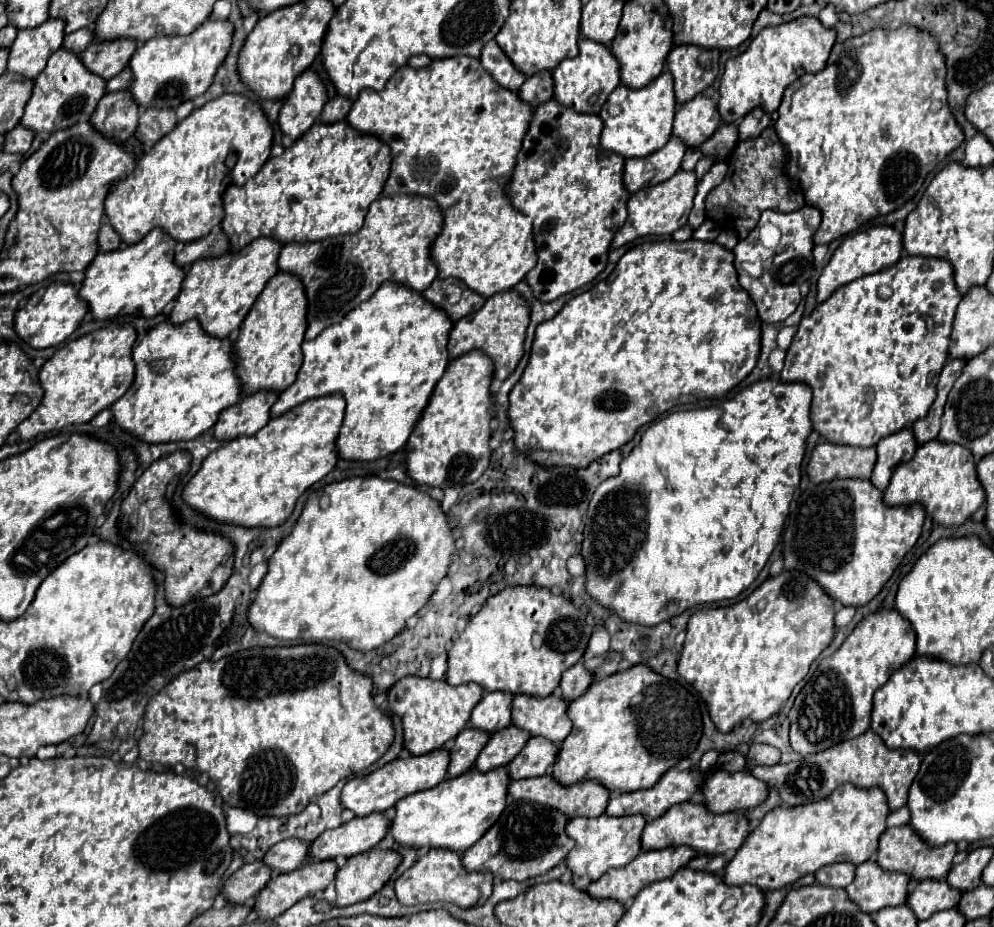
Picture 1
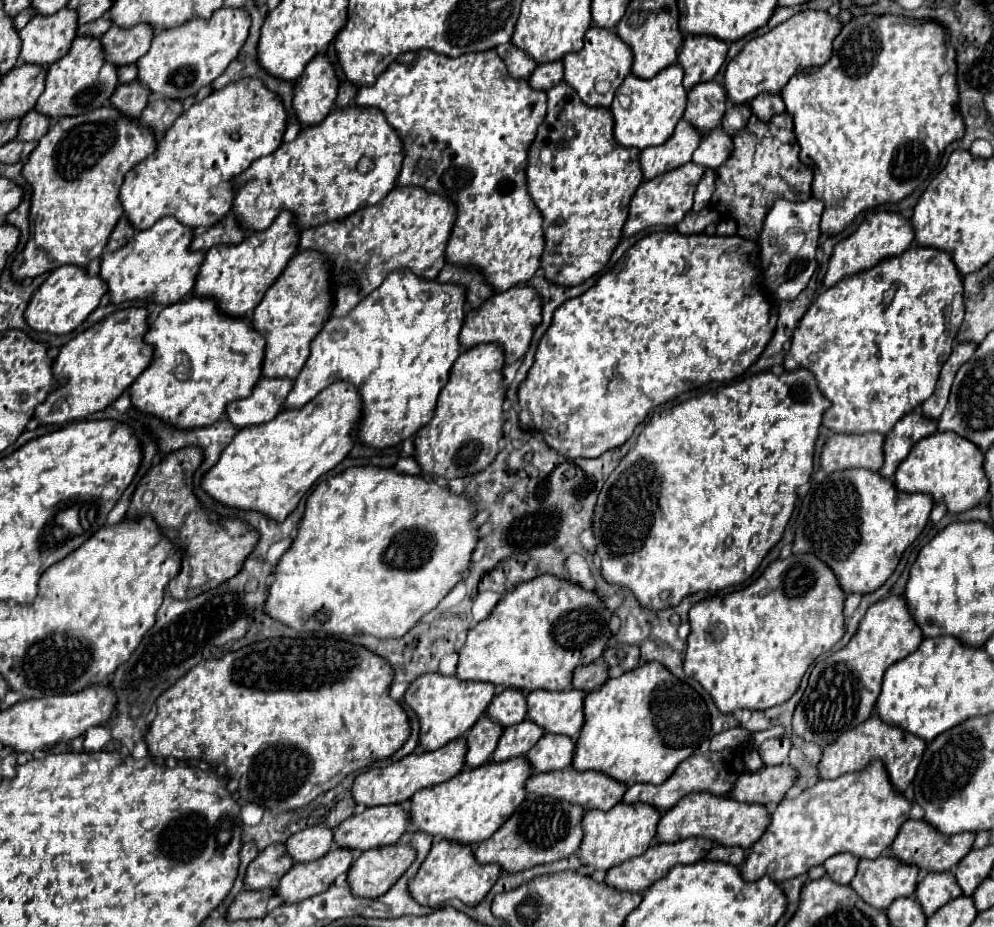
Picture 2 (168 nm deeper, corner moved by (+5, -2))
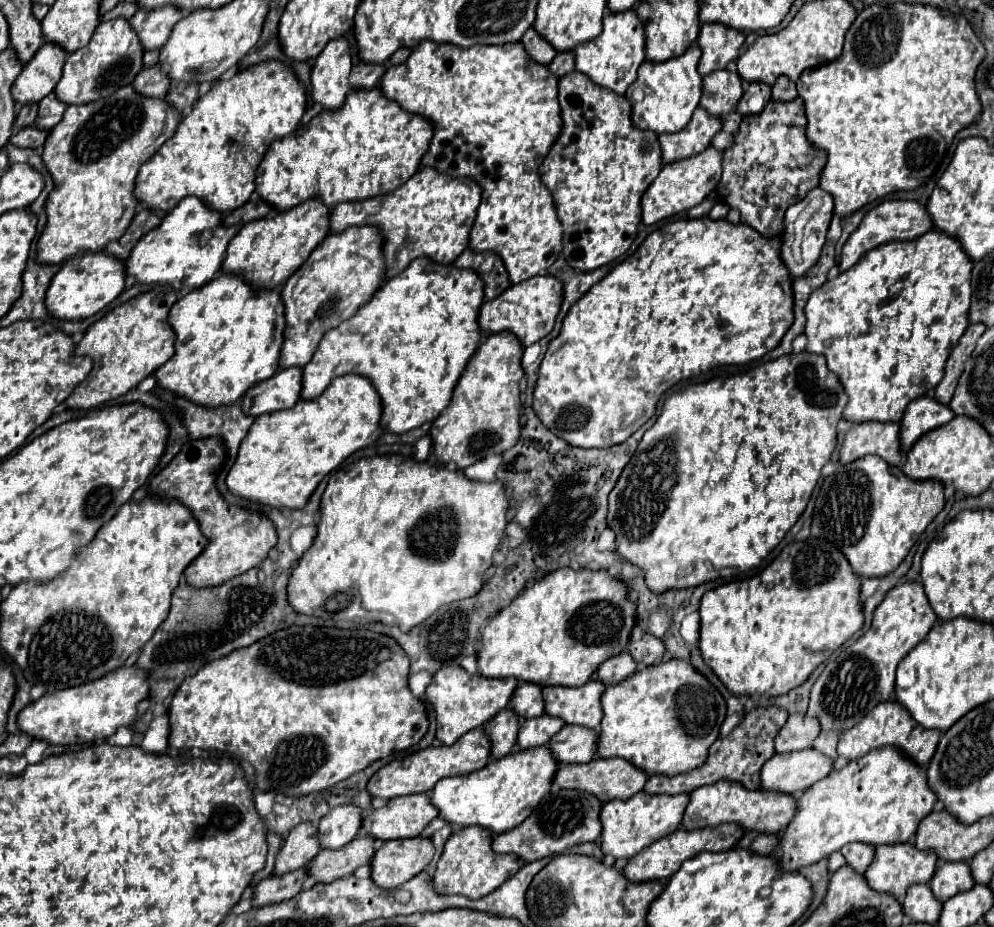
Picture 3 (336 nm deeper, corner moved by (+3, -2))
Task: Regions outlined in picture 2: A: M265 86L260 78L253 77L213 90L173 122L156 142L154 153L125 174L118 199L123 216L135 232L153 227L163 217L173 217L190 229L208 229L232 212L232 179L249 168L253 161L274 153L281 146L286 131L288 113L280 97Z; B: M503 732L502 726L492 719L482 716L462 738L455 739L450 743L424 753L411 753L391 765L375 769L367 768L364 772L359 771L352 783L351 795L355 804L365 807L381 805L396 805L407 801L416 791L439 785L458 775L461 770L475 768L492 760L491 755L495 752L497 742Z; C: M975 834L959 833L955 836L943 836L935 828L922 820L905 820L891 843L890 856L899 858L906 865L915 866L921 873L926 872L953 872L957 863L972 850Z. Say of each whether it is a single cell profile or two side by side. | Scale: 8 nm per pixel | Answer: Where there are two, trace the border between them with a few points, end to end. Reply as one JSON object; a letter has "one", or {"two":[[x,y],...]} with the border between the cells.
{"A":"one","B":{"two":[[463,737],[466,744],[466,750],[463,754],[463,764],[465,766]]},"C":"one"}

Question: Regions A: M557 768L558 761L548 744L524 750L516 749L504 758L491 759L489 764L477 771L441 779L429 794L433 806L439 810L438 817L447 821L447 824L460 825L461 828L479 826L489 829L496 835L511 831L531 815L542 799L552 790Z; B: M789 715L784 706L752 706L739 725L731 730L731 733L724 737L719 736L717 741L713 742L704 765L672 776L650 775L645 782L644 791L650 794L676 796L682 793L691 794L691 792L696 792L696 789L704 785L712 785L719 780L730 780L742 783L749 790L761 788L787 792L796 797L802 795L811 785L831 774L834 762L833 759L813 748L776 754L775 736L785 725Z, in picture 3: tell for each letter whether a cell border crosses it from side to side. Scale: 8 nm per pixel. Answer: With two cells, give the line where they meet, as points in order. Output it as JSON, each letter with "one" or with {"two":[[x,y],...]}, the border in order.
{"A":"one","B":{"two":[[775,754],[761,767],[759,775],[761,787]]}}

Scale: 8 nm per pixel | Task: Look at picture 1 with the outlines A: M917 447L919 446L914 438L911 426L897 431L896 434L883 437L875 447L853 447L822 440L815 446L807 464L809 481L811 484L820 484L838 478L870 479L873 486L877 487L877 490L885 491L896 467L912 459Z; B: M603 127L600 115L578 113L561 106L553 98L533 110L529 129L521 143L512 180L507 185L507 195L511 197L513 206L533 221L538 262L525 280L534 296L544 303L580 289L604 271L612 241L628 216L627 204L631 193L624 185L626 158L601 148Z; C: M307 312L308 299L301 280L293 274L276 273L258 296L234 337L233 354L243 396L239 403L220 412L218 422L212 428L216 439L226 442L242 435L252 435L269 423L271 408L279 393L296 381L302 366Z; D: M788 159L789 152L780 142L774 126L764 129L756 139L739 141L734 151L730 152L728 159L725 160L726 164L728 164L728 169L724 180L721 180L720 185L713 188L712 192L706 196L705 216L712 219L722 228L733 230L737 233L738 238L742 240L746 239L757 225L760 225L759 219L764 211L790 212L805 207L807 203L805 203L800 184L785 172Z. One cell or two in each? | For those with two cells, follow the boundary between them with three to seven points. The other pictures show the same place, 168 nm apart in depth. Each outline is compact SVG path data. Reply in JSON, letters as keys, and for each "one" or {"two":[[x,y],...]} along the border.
{"A":{"two":[[875,447],[876,459],[870,478]]},"B":"one","C":{"two":[[279,392],[263,389],[243,395]]},"D":"one"}

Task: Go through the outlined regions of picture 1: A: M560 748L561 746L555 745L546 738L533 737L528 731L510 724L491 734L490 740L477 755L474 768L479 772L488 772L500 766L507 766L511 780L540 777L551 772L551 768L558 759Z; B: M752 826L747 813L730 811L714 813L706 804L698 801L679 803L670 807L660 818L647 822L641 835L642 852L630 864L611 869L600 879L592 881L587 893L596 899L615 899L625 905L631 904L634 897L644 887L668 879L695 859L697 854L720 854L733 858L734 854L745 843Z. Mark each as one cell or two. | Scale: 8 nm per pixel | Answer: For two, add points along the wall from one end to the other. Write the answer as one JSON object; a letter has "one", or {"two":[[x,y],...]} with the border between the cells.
{"A":{"two":[[532,737],[519,751],[507,766]]},"B":{"two":[[643,850],[687,845],[697,853]]}}

